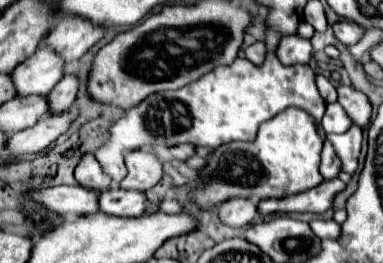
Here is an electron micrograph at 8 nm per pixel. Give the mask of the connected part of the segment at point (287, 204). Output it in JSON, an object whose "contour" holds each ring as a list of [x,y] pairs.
{"contour":[[[339,178],[335,180],[325,180],[319,186],[303,192],[303,194],[295,194],[295,196],[285,196],[285,198],[269,198],[269,200],[261,200],[259,202],[259,212],[263,216],[267,214],[275,214],[275,212],[313,212],[313,214],[323,214],[333,206],[333,198],[345,190],[345,182],[341,182]]]}

